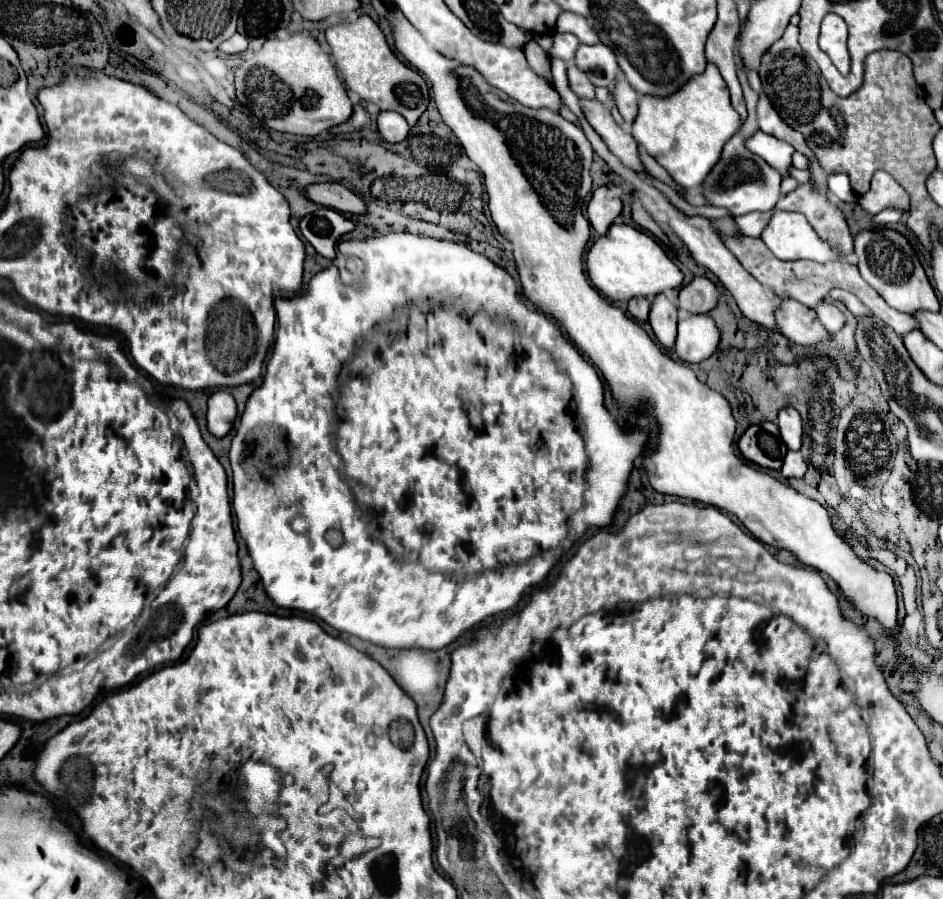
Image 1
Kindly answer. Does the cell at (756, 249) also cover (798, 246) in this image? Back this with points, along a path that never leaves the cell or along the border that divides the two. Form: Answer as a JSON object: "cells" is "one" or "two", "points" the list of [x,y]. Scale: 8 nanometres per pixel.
{"cells":"two","points":[[760,237],[765,242],[765,245],[768,245],[768,248],[775,254],[775,257],[779,259],[791,261],[811,260],[822,264],[835,262]]}

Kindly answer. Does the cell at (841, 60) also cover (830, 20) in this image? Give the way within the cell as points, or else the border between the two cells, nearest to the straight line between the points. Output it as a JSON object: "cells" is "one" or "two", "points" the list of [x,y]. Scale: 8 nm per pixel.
{"cells":"one","points":[[834,48]]}

